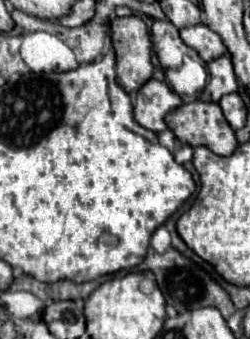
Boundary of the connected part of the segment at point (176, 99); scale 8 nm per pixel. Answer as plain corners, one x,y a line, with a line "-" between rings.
150,78
138,92
136,92
136,104
134,104
134,118
140,126
152,130
152,132
164,132
168,126
164,122
164,116
178,108
182,104
182,98
170,90
166,82

